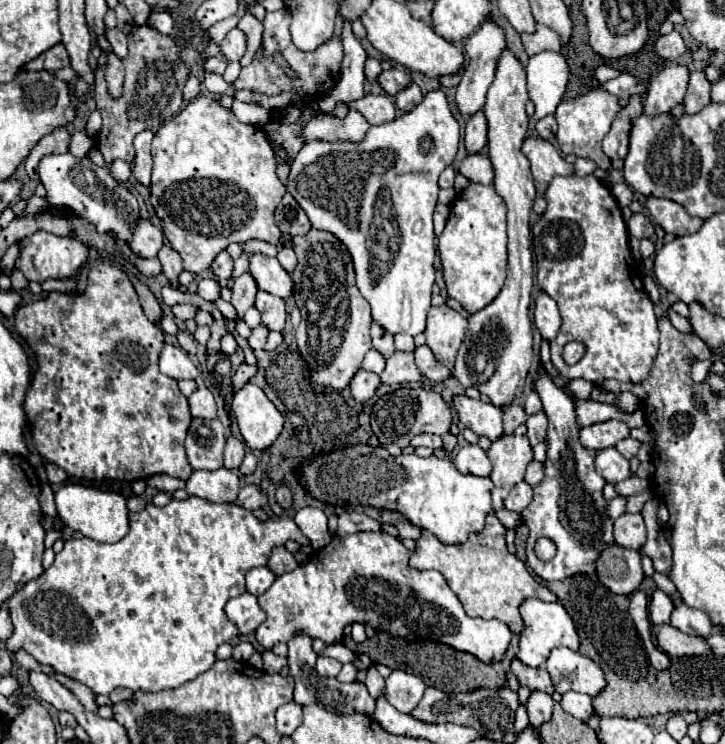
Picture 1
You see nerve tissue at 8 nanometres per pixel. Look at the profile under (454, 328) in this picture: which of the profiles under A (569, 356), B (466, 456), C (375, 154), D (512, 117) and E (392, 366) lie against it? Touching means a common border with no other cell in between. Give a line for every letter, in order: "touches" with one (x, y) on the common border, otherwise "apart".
A: apart
B: apart
C: touches (426, 319)
D: touches (460, 345)
E: apart

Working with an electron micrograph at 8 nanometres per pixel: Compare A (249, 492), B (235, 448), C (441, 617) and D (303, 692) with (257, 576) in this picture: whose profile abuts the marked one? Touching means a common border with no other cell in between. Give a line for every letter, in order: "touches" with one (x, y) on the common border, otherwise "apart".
A: apart
B: apart
C: touches (267, 589)
D: apart

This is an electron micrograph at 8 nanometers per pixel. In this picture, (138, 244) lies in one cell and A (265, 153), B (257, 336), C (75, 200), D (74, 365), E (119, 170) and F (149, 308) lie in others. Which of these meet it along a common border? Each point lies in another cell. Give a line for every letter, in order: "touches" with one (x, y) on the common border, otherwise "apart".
A: touches (162, 232)
B: apart
C: touches (132, 231)
D: apart
E: apart
F: apart

